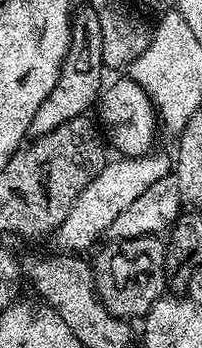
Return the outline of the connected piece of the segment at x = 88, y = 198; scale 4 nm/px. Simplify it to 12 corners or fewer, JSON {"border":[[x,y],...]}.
{"border":[[171,157],[114,158],[58,227],[59,249],[93,249],[171,175]]}

